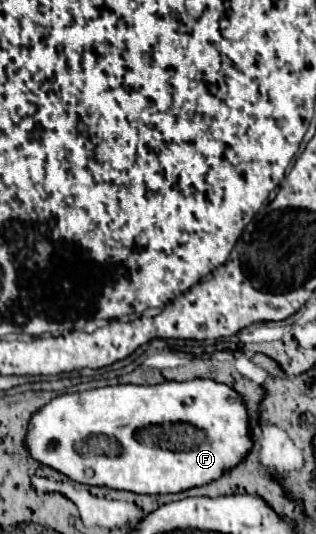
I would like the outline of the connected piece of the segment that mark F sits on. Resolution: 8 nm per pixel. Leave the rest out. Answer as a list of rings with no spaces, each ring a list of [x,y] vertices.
[[[214,380],[162,382],[156,386],[118,384],[56,396],[32,416],[26,444],[32,458],[76,482],[134,494],[178,494],[206,486],[236,468],[254,446],[246,400],[234,388]]]

